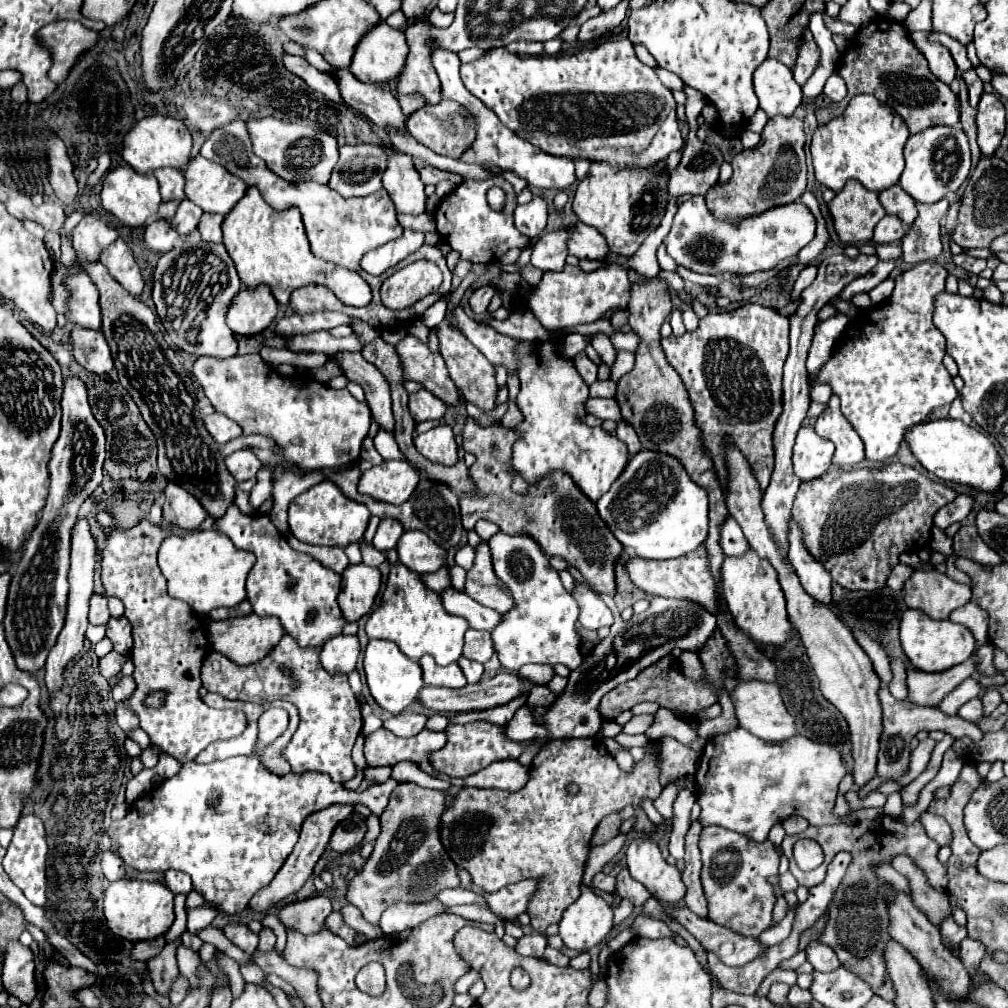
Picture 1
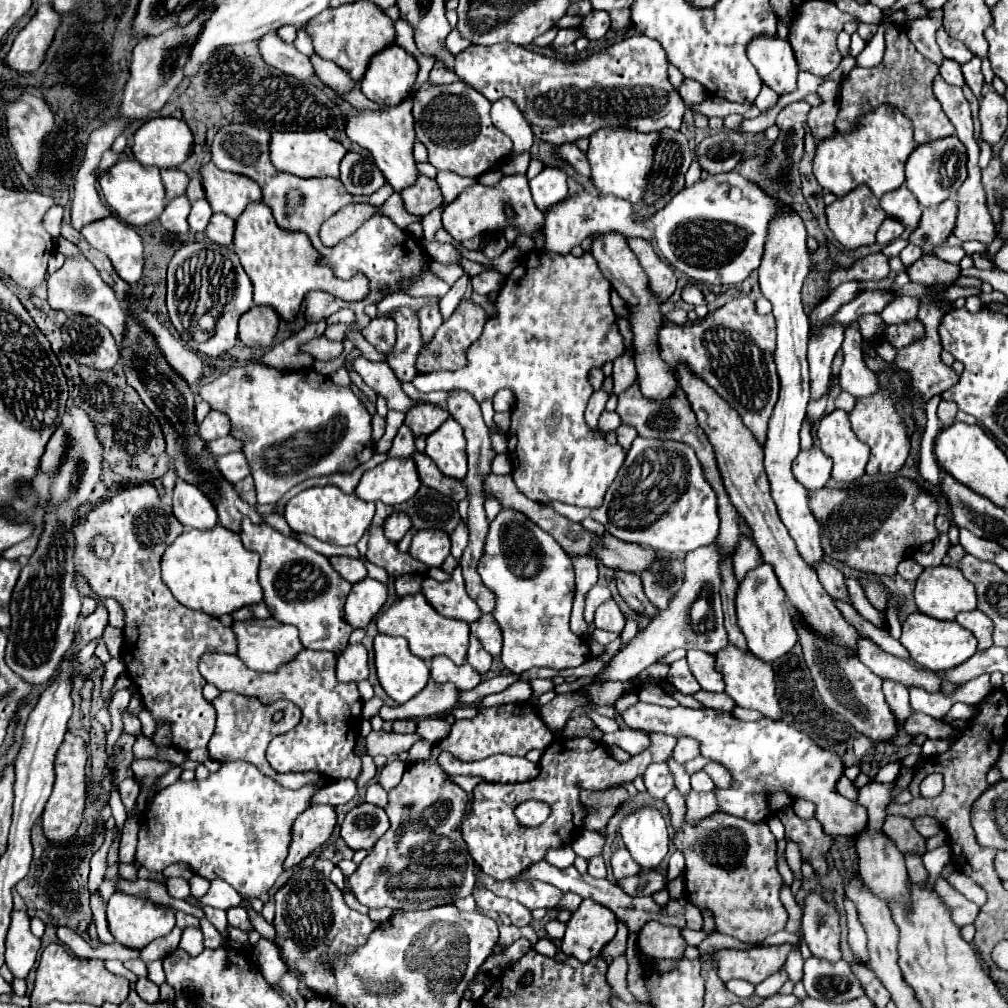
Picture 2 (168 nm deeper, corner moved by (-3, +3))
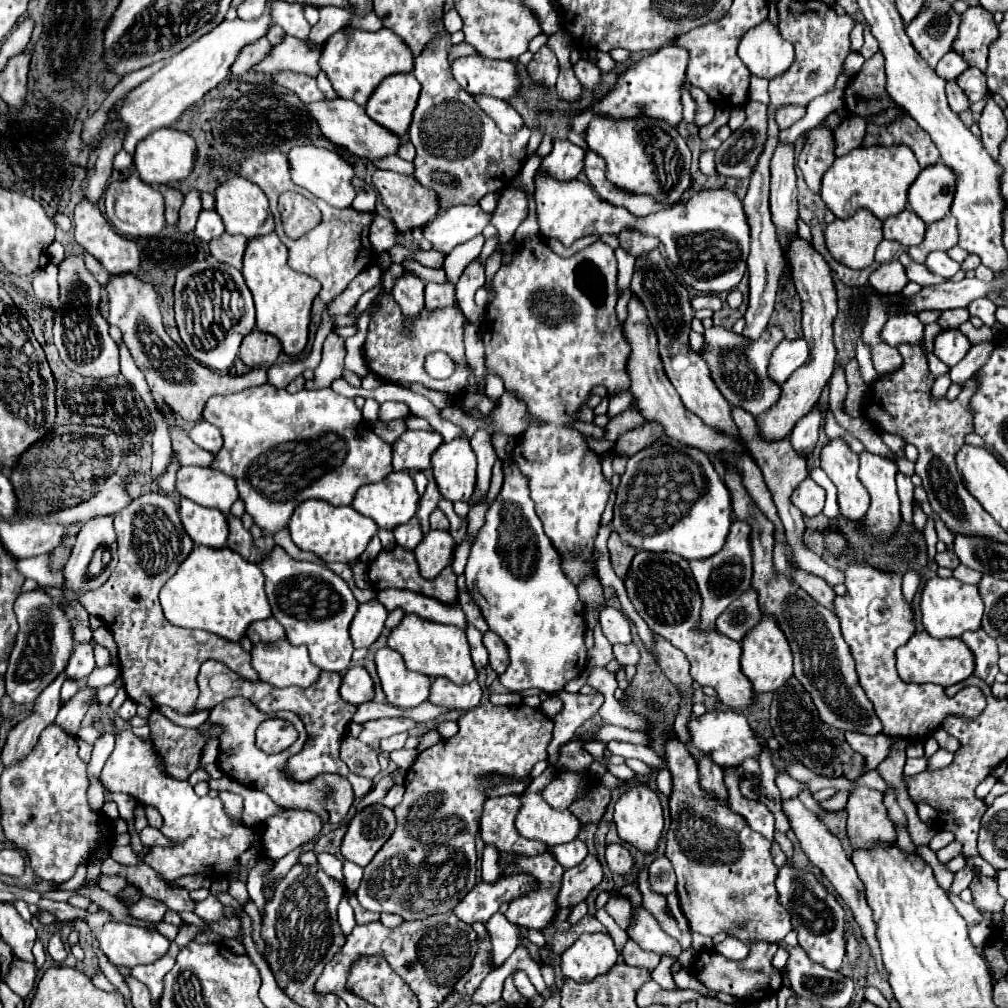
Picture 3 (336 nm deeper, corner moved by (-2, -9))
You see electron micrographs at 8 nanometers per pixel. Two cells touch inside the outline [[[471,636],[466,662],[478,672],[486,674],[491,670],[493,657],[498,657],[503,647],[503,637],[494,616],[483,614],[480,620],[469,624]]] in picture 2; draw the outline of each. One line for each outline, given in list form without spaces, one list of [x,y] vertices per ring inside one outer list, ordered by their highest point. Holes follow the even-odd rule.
[[[483,614],[480,620],[469,624],[471,635],[481,642],[484,650],[493,657],[498,657],[503,647],[503,637],[494,616]]]
[[[473,635],[469,637],[469,647],[466,656],[466,662],[472,666],[478,672],[478,674],[486,674],[489,670],[491,670],[491,664],[493,660],[493,656],[488,654],[486,650],[484,650],[481,642],[476,639]]]

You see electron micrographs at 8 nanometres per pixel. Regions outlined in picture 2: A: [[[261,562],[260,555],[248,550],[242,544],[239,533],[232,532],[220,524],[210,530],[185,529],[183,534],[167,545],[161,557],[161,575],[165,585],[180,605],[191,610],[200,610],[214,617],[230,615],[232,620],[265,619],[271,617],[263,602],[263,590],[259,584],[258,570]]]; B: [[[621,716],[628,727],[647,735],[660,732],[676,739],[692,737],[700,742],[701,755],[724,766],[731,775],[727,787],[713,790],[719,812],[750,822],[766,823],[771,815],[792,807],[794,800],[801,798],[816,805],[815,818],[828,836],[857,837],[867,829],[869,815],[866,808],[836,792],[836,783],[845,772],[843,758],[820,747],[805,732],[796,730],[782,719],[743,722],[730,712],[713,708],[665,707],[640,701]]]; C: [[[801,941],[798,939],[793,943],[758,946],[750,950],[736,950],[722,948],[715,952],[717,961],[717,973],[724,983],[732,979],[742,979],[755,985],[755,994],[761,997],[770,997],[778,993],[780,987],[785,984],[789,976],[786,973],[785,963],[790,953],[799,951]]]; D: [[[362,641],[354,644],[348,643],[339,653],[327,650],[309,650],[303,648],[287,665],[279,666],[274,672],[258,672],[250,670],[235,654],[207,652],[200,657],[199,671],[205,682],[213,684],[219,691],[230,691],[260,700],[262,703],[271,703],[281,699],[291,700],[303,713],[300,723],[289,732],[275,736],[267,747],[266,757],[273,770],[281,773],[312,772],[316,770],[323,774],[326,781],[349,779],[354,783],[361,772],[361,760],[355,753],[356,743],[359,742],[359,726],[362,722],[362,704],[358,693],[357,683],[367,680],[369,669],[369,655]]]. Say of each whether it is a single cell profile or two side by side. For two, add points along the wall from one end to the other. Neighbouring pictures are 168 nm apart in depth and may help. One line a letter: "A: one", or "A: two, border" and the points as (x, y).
A: two, border (262, 601), (245, 605), (229, 614)
B: one
C: two, border (784, 966), (781, 965), (767, 978), (755, 985)
D: two, border (337, 653), (334, 664), (335, 676), (341, 682), (354, 681), (356, 683)

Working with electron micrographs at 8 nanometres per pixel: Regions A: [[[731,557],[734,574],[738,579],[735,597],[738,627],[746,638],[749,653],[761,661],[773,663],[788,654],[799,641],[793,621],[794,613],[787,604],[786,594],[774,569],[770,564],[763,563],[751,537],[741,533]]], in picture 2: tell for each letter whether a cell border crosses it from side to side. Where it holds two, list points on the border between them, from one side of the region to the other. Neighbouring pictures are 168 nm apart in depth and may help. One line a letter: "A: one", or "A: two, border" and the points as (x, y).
A: two, border (763, 563), (753, 567), (738, 583)

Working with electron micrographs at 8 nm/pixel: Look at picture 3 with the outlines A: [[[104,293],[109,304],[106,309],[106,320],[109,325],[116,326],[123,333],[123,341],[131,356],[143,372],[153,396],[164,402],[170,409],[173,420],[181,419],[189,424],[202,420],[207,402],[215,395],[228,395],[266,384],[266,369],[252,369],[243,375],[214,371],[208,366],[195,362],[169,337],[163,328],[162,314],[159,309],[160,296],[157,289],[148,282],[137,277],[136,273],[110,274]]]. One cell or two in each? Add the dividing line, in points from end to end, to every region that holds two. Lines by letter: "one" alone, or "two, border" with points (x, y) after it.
A: one

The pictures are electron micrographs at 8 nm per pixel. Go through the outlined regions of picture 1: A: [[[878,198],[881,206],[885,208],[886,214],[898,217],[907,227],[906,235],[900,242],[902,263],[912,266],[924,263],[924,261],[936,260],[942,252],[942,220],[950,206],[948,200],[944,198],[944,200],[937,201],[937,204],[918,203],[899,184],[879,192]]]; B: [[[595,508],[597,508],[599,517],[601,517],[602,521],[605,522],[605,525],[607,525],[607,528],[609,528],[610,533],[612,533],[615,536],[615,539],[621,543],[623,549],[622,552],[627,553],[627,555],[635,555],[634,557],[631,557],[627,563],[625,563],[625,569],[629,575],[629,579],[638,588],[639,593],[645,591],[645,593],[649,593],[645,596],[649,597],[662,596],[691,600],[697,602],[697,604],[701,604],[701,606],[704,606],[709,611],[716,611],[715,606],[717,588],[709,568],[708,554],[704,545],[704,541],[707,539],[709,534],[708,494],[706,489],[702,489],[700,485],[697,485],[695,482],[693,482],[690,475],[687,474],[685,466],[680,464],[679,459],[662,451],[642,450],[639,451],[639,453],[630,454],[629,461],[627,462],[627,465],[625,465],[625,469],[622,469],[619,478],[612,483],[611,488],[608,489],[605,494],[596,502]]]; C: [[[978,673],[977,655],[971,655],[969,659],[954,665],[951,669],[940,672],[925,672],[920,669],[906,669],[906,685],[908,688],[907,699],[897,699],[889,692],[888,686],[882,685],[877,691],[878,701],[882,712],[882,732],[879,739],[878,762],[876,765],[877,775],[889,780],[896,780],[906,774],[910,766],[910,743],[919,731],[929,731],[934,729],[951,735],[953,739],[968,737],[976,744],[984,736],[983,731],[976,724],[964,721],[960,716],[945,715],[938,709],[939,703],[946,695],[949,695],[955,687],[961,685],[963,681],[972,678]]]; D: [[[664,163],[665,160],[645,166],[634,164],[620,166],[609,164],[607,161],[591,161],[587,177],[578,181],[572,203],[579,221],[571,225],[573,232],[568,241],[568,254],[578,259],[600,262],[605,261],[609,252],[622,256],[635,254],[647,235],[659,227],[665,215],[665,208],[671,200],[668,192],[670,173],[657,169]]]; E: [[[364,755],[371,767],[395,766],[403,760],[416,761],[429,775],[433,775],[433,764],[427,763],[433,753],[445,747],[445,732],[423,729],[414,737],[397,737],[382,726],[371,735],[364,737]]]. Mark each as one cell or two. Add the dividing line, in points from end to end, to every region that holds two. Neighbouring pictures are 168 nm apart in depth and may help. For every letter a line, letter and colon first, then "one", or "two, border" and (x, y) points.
A: two, border (916, 202), (917, 216), (907, 227)
B: two, border (703, 544), (684, 555), (673, 558), (649, 559), (635, 556)
C: two, border (908, 697), (920, 705), (937, 706)
D: two, border (579, 221), (592, 226), (606, 240), (610, 251)
E: one

